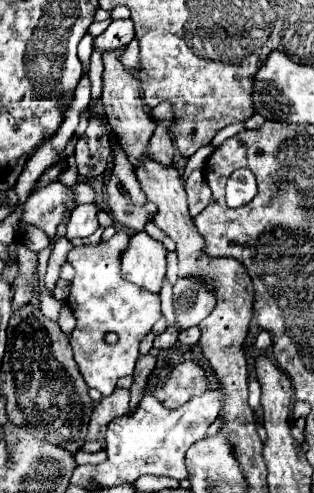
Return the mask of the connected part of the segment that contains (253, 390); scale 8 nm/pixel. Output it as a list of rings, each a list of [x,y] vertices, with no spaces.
[[[252,378],[248,382],[248,404],[252,408],[258,408],[260,406],[260,384],[258,384],[256,378]]]

